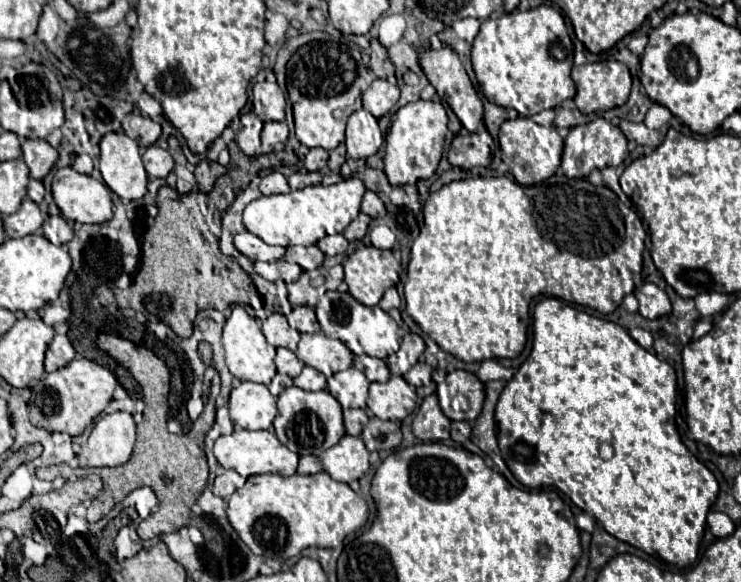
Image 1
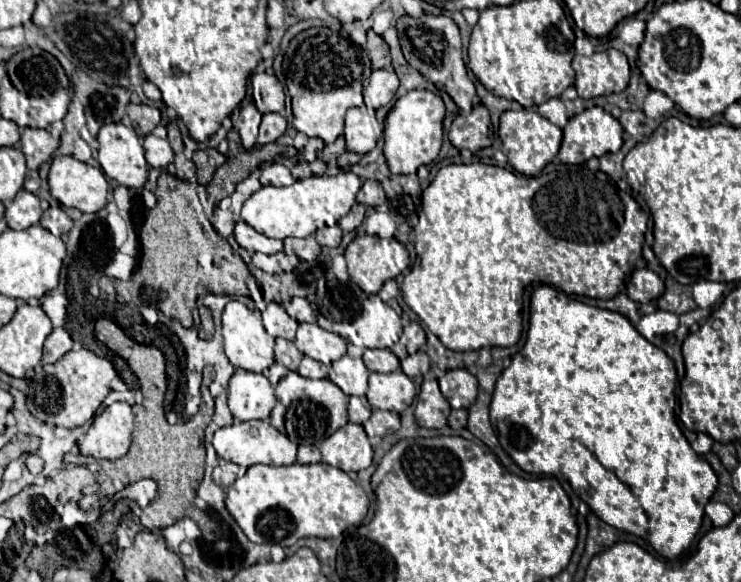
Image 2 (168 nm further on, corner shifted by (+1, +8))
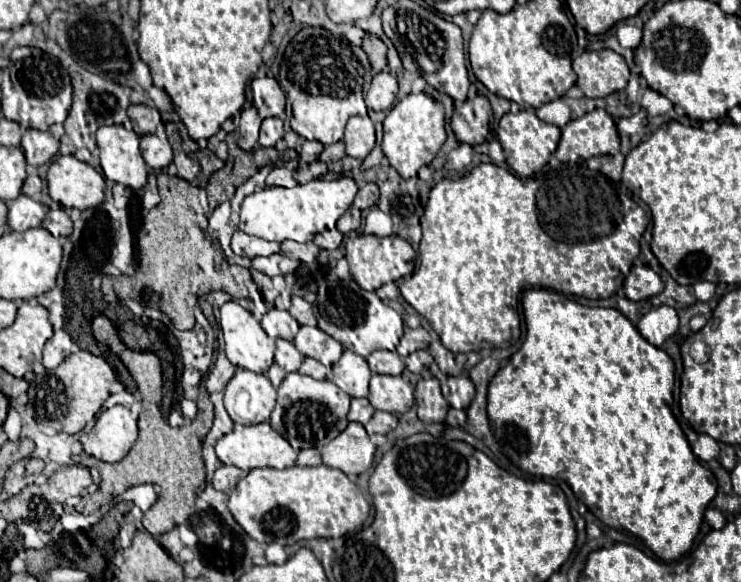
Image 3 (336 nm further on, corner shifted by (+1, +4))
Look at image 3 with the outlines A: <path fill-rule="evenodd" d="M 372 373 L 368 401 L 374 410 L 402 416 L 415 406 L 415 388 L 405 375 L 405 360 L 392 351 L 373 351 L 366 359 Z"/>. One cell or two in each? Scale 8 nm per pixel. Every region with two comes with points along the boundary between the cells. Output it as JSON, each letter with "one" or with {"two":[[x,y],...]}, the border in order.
{"A":{"two":[[372,374],[388,374],[404,375]]}}

